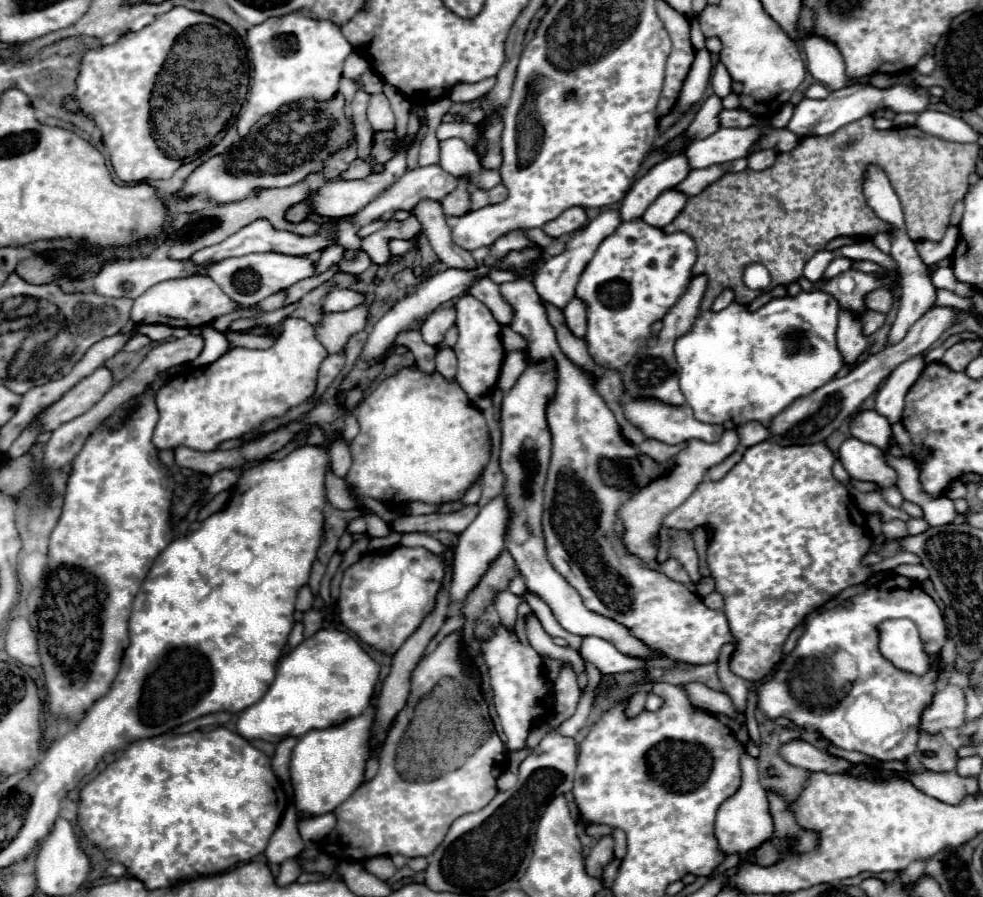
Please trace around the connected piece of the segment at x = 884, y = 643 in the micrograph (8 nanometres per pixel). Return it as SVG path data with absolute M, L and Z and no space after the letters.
M909 618L885 620L877 626L879 632L879 652L885 660L889 660L895 668L925 676L931 666L937 666L937 674L943 672L945 660L941 654L929 656L925 652L925 644L921 642L917 624Z

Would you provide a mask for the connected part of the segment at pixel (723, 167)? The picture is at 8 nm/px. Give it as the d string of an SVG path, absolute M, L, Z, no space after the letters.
M747 158L743 160L733 160L727 164L713 164L701 170L691 170L689 176L683 180L683 184L675 186L677 192L683 192L685 196L697 196L703 188L707 188L707 184L713 184L715 180L719 180L719 176L727 174L727 172L741 172L747 168Z

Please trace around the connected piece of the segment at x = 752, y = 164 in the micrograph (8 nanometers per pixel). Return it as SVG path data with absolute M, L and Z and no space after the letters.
M757 150L749 156L749 168L755 172L763 172L773 166L777 152L775 150Z

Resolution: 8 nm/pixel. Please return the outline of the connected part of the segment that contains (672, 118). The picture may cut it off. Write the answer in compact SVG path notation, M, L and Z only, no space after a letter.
M705 48L699 50L695 56L695 62L693 62L683 86L681 86L677 102L673 104L669 114L659 118L659 132L661 134L667 132L671 126L675 126L683 118L683 114L703 98L703 90L707 88L709 78L711 78L711 68L713 68L711 54Z

